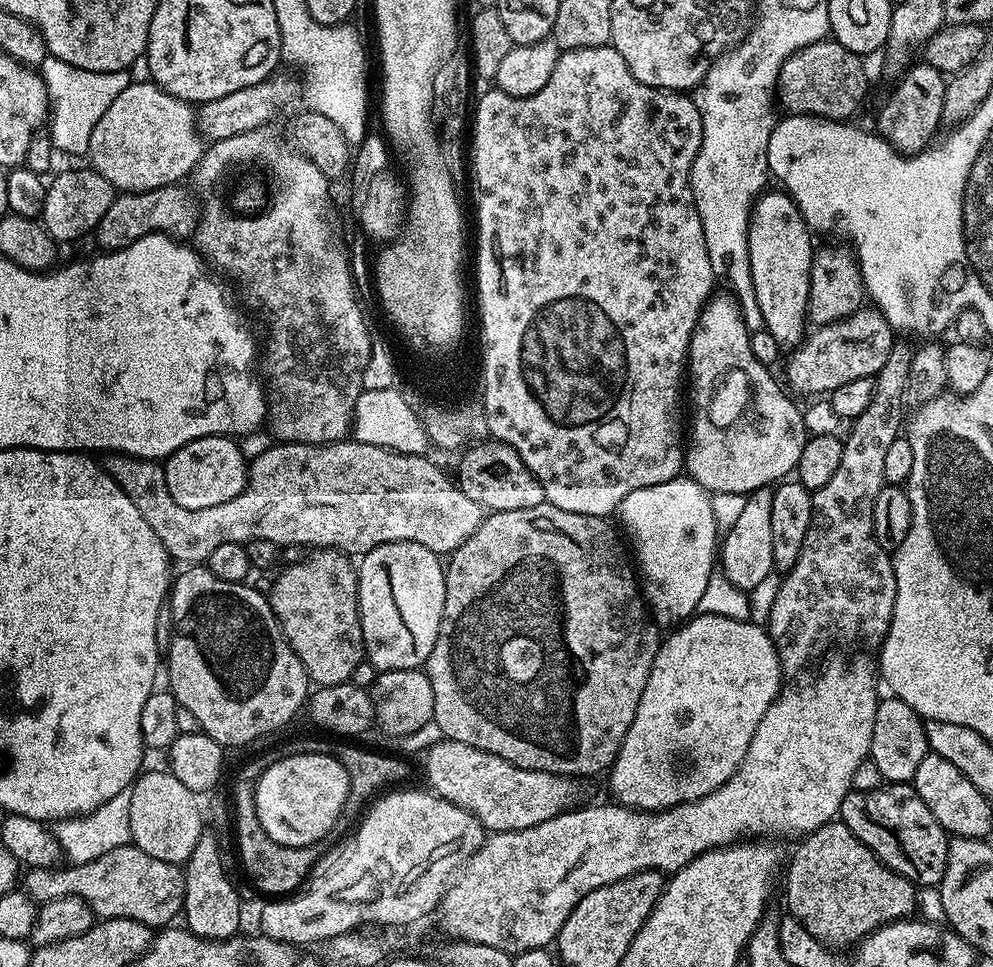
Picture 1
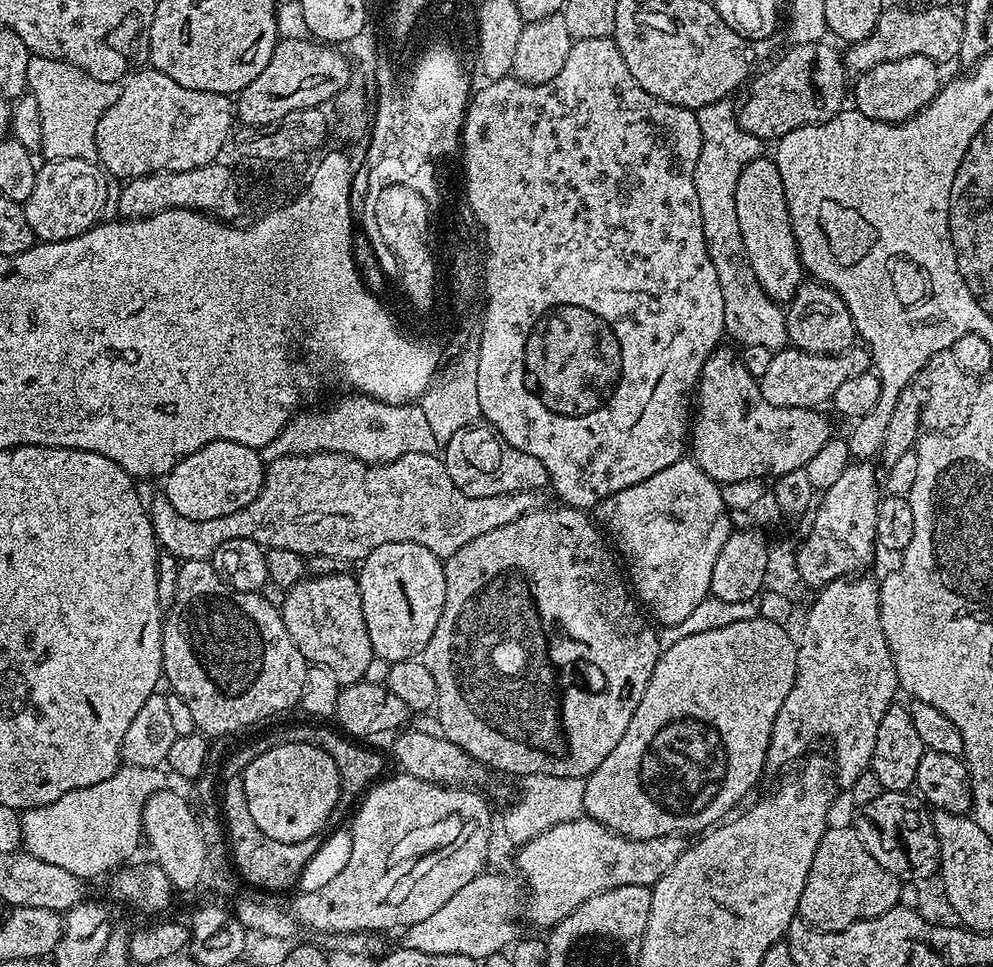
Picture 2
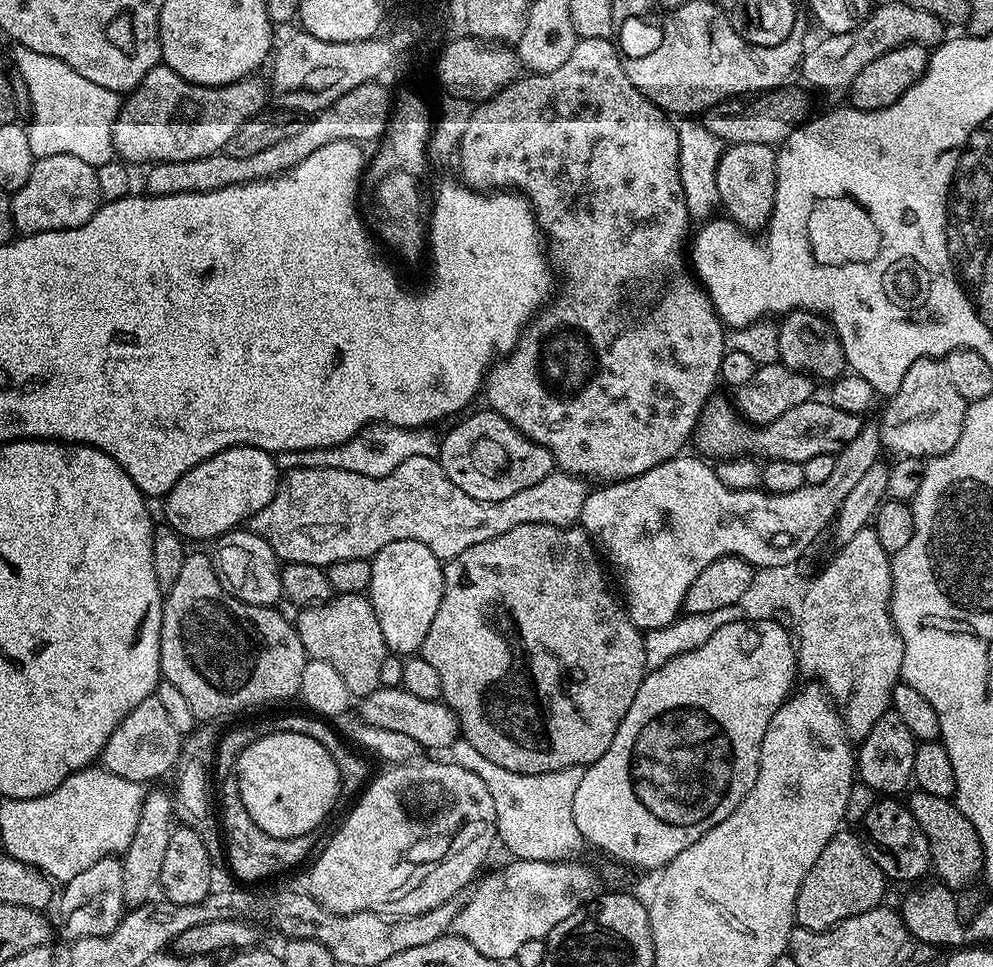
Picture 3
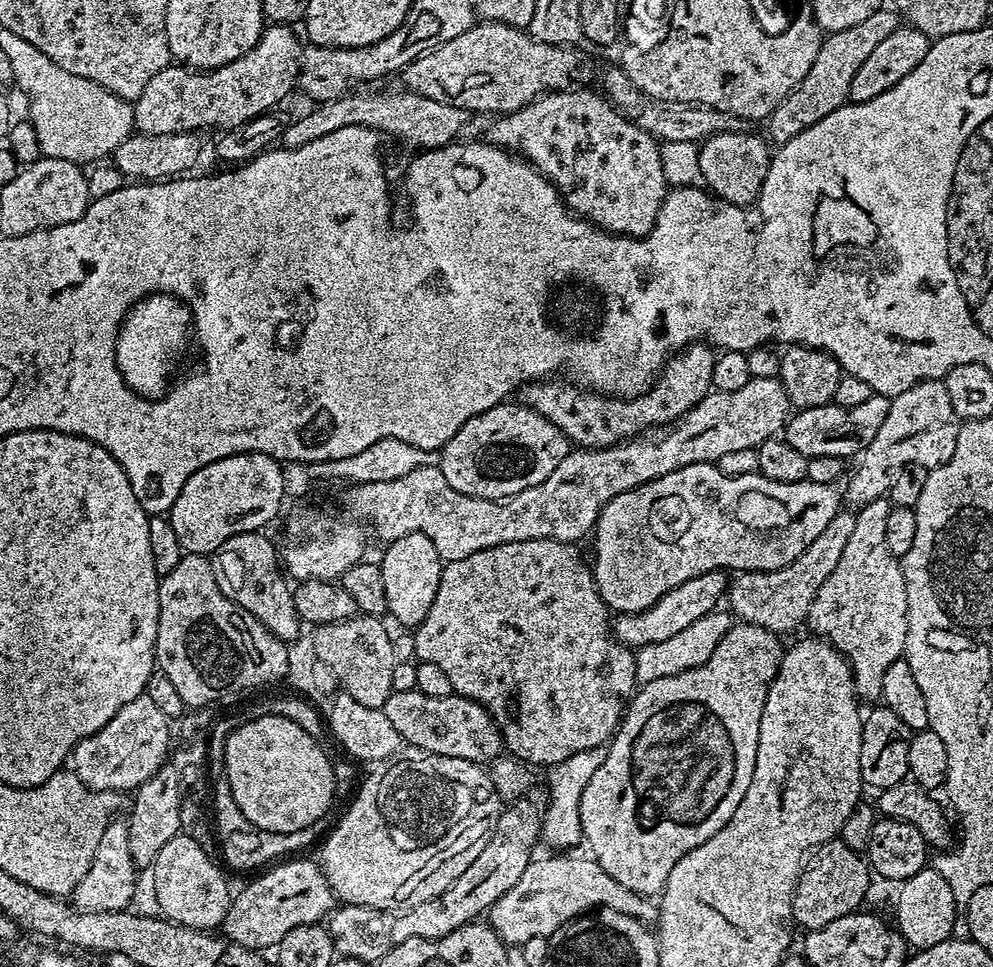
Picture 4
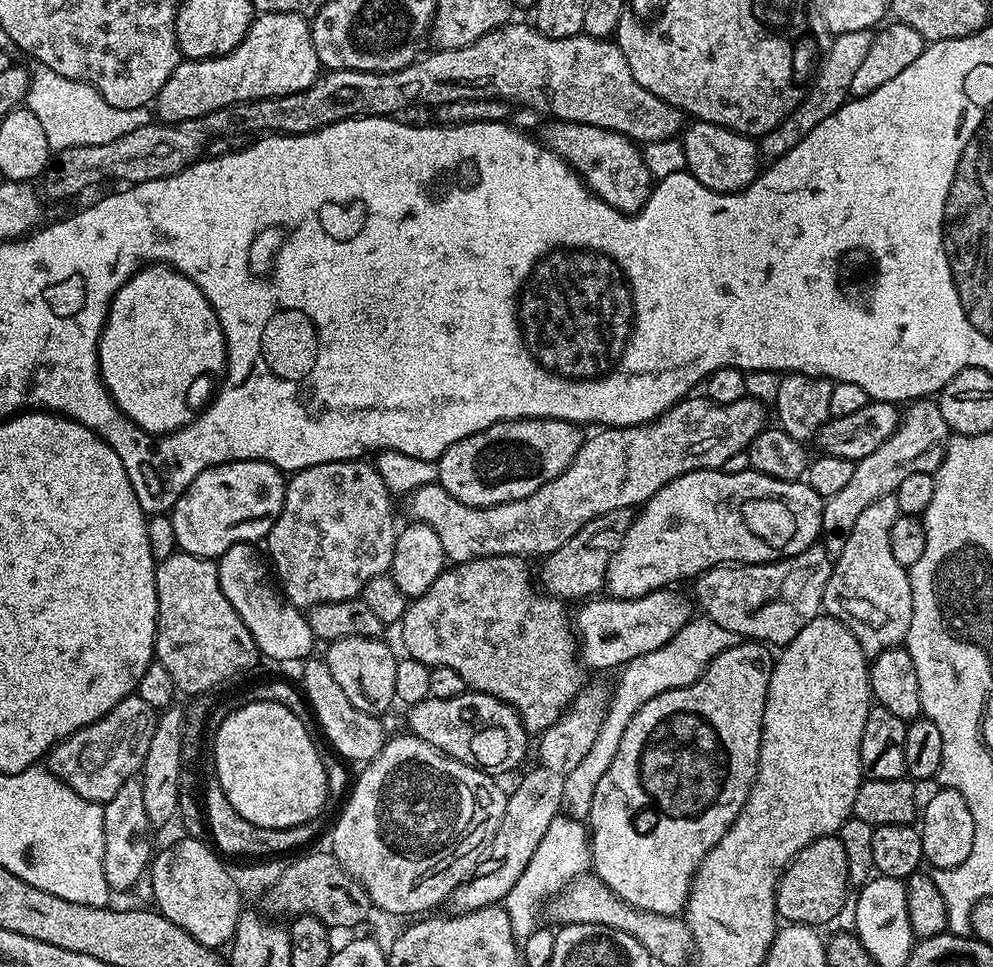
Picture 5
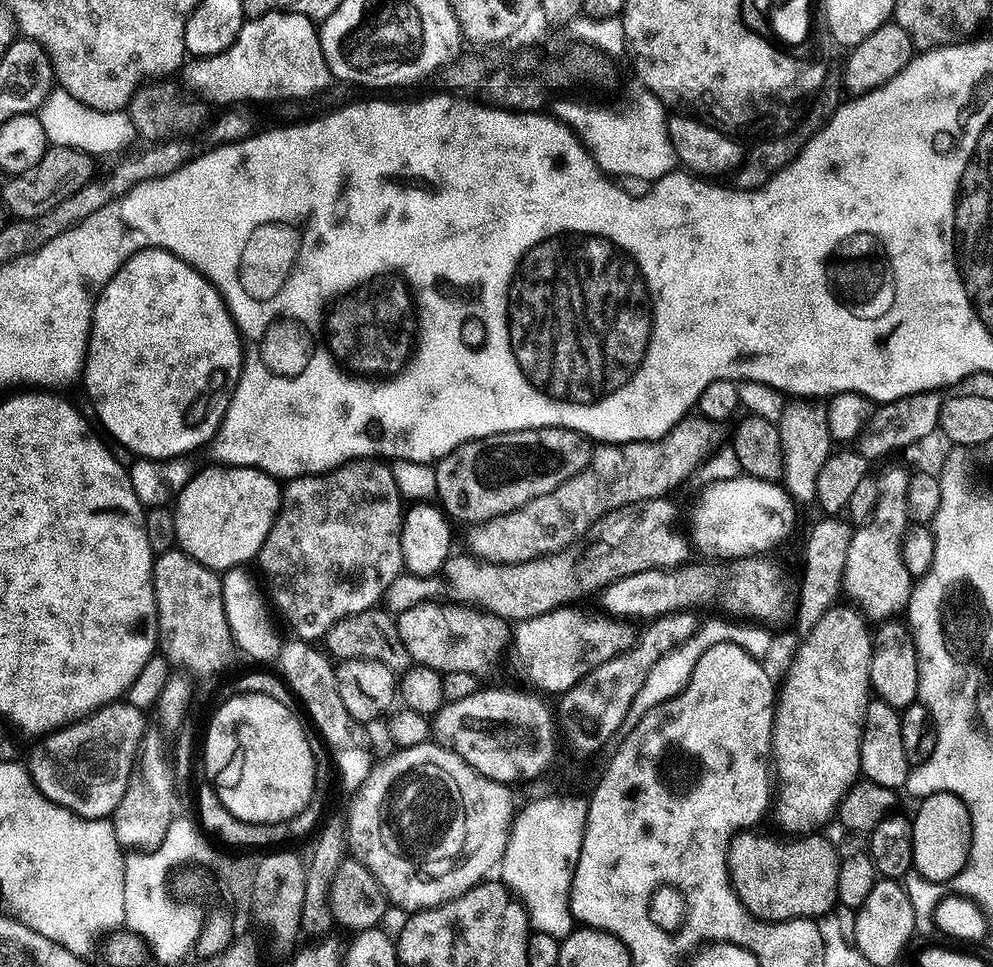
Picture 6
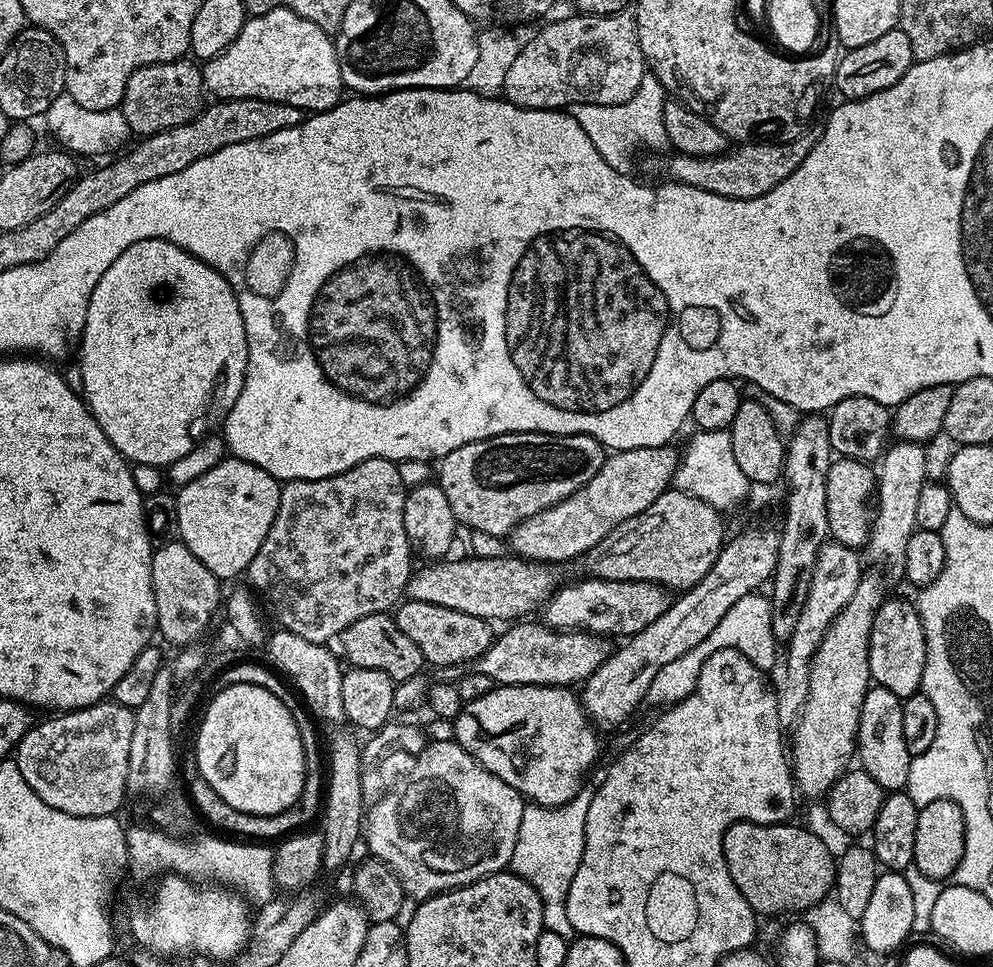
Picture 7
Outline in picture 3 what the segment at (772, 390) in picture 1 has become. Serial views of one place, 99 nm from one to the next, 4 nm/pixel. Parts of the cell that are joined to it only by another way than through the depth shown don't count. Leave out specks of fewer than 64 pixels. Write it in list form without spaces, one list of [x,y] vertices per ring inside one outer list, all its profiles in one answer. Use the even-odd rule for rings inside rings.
[[[720,394],[713,395],[712,399],[708,401],[707,406],[704,407],[704,413],[700,415],[699,424],[696,425],[694,444],[697,444],[705,452],[705,454],[703,453],[705,457],[744,456],[747,452],[757,452],[760,458],[798,462],[804,465],[807,460],[814,458],[818,454],[836,456],[843,452],[850,442],[854,442],[854,438],[858,438],[858,434],[862,431],[862,424],[860,424],[862,423],[862,417],[858,414],[846,414],[846,410],[838,410],[835,406],[825,402],[823,399],[820,400],[819,398],[813,398],[802,402],[790,410],[786,410],[786,414],[774,418],[774,422],[753,427],[753,425],[741,419],[737,409],[733,405],[731,408],[720,397]]]

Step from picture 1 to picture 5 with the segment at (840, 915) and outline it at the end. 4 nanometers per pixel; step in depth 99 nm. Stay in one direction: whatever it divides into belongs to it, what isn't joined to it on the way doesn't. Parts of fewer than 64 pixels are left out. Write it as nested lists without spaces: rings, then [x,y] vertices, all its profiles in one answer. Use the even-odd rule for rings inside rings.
[[[839,835],[823,836],[810,846],[803,848],[794,859],[789,862],[787,868],[780,873],[780,881],[776,887],[776,914],[781,921],[790,924],[811,924],[821,926],[828,924],[844,908],[844,899],[848,896],[850,885],[848,871],[846,870],[846,850],[842,850],[842,842]]]

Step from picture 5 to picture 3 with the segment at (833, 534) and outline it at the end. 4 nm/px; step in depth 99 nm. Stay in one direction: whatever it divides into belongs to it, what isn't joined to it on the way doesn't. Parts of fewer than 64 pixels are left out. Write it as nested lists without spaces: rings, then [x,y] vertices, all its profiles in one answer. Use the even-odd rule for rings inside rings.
[[[923,356],[922,358],[918,358],[918,362],[914,362],[914,366],[910,366],[910,370],[906,370],[906,374],[902,378],[902,382],[898,386],[898,390],[894,395],[887,397],[885,404],[888,405],[885,406],[884,413],[880,416],[880,440],[878,436],[878,444],[881,444],[886,451],[893,452],[893,457],[896,458],[902,456],[931,458],[946,454],[954,446],[954,442],[958,442],[958,434],[962,434],[962,426],[964,425],[964,419],[966,418],[966,410],[968,409],[969,401],[964,400],[962,398],[962,394],[958,394],[958,390],[955,388],[954,382],[950,382],[950,374],[946,374],[946,366],[944,365],[943,359]]]

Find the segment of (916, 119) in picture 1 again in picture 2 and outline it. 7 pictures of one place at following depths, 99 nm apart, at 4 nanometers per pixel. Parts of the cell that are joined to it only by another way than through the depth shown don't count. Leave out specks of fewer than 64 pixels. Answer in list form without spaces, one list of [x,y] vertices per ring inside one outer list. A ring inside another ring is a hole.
[[[921,56],[898,58],[898,62],[882,62],[882,66],[874,66],[855,77],[855,111],[866,114],[866,118],[887,124],[900,124],[903,120],[911,120],[940,93],[940,72],[936,63]]]

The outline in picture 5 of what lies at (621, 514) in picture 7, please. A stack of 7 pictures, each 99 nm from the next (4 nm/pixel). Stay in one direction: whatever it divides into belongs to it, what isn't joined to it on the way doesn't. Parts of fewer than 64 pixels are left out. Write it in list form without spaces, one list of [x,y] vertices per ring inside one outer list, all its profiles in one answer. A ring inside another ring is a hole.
[[[692,394],[651,424],[596,430],[600,432],[585,439],[574,462],[558,478],[526,498],[475,508],[458,502],[437,482],[414,490],[407,497],[408,512],[413,521],[433,528],[445,557],[457,564],[487,556],[543,558],[558,550],[562,542],[574,538],[578,530],[596,522],[592,520],[619,508],[644,505],[674,478],[682,478],[682,474],[700,468],[723,469],[765,428],[764,408],[761,401],[751,398],[715,404],[703,395]]]

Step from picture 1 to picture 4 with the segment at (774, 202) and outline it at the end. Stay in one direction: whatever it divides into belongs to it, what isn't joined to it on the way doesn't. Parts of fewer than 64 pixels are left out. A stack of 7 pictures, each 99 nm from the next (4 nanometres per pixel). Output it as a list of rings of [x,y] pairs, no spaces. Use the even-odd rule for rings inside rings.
[[[747,130],[723,132],[714,134],[699,145],[700,178],[707,191],[728,204],[755,204],[762,190],[762,182],[766,182],[768,167],[773,158],[769,141],[763,135],[760,136],[755,136]]]

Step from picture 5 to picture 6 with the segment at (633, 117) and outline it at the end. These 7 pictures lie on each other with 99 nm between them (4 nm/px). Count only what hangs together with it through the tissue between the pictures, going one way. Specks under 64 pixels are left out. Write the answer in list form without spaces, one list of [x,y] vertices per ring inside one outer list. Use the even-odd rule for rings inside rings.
[[[60,145],[49,147],[37,165],[8,180],[9,184],[4,188],[4,204],[13,212],[13,217],[21,220],[38,218],[92,181],[92,162],[94,156],[80,149]]]

